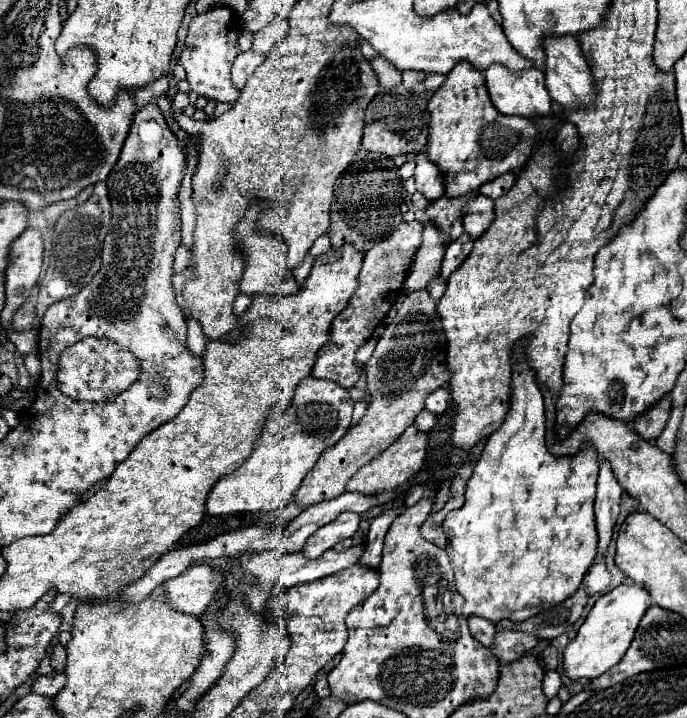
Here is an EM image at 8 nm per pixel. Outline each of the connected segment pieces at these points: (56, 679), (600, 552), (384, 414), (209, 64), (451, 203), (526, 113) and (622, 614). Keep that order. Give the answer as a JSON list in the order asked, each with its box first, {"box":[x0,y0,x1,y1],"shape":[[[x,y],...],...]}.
[{"box":[33,674,65,696],"shape":[[[49,674],[49,676],[41,676],[35,684],[33,684],[33,692],[39,692],[43,696],[55,696],[65,688],[65,674]]]},{"box":[595,466,623,556],"shape":[[[599,466],[599,478],[597,478],[597,498],[595,498],[595,528],[597,528],[597,556],[605,556],[613,526],[617,522],[619,514],[619,502],[621,502],[623,490],[619,490],[619,482],[615,482],[615,476],[607,466]]]},{"box":[295,290,451,508],"shape":[[[427,290],[405,296],[403,308],[383,330],[371,360],[365,364],[365,374],[367,390],[371,394],[367,414],[355,428],[347,430],[335,446],[325,450],[315,468],[305,476],[295,496],[295,504],[301,508],[343,494],[347,482],[361,466],[369,464],[415,424],[417,414],[425,410],[425,398],[433,390],[449,384],[451,372],[447,370],[447,338],[437,314],[437,300],[433,300]]]},{"box":[179,6,241,102],"shape":[[[213,6],[189,22],[185,50],[179,62],[187,72],[187,82],[193,92],[215,102],[235,102],[239,98],[239,90],[235,90],[231,82],[231,64],[239,54],[239,32],[241,26],[237,22],[237,14],[229,6]]]},{"box":[425,190,479,240],"shape":[[[477,190],[475,192],[469,192],[465,196],[459,196],[459,198],[447,198],[447,196],[441,196],[439,200],[435,200],[427,210],[425,214],[431,216],[431,220],[437,222],[437,226],[441,228],[441,232],[453,236],[453,240],[463,234],[463,226],[461,226],[461,218],[463,218],[463,208],[465,204],[475,198],[475,194],[479,194]]]},{"box":[485,64,551,118],"shape":[[[493,64],[485,72],[485,86],[489,92],[489,98],[493,106],[501,114],[515,114],[523,118],[535,118],[535,116],[549,116],[551,114],[551,96],[545,88],[545,74],[541,70],[521,70],[521,72],[509,72],[505,66]]]},{"box":[563,582,649,682],"shape":[[[633,582],[621,584],[601,596],[595,606],[591,608],[587,620],[579,628],[575,640],[571,640],[563,652],[563,672],[571,682],[577,680],[593,680],[601,676],[603,672],[611,670],[627,652],[633,634],[641,622],[641,616],[645,614],[649,606],[649,594],[643,586],[637,586]]]}]

